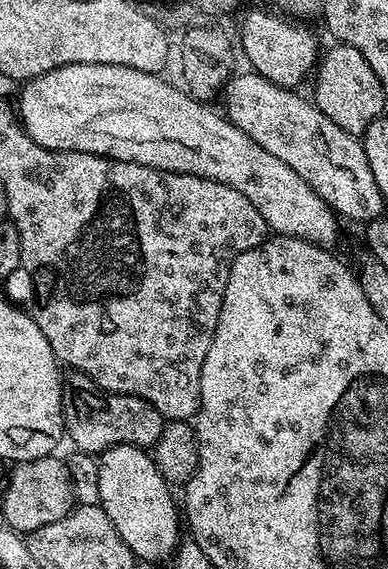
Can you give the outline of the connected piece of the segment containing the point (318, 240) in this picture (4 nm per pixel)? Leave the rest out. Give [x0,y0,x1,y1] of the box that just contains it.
[16,63,339,248]

